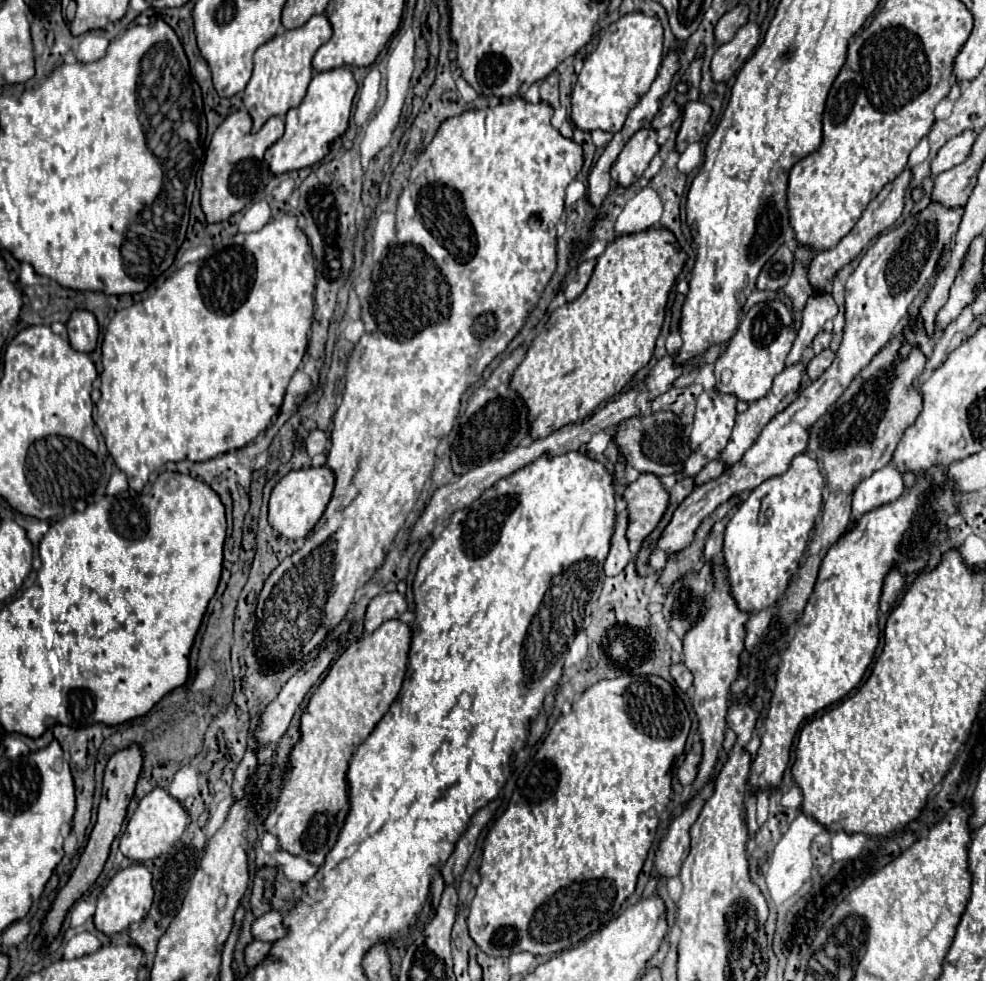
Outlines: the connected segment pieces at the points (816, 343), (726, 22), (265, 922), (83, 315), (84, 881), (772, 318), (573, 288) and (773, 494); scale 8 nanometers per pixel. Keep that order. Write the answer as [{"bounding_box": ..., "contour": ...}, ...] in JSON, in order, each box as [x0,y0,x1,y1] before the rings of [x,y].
[{"bounding_box":[811,332,831,354],"contour":[[[819,332],[819,334],[815,336],[815,340],[813,340],[811,348],[813,348],[813,352],[815,352],[815,354],[819,354],[821,350],[829,348],[829,342],[831,342],[831,334],[829,334],[829,332]]]},{"bounding_box":[715,4,749,46],"contour":[[[739,4],[727,14],[723,14],[723,18],[715,26],[715,44],[721,46],[729,42],[735,36],[735,32],[747,22],[747,16],[749,16],[749,8],[745,4]]]},{"bounding_box":[251,910,285,942],"contour":[[[271,910],[271,912],[265,912],[263,916],[259,916],[253,924],[251,924],[251,934],[255,940],[261,940],[261,942],[275,942],[277,938],[283,938],[285,936],[285,926],[281,922],[281,914]]]},{"bounding_box":[67,310,99,352],"contour":[[[73,310],[67,320],[69,344],[79,352],[93,352],[97,346],[99,326],[89,310]]]},{"bounding_box":[45,744,143,940],"contour":[[[131,744],[123,750],[117,750],[109,762],[107,762],[107,768],[105,768],[105,778],[103,778],[103,798],[99,802],[99,814],[97,814],[97,824],[93,826],[91,834],[89,834],[89,840],[87,840],[87,846],[79,858],[79,864],[75,868],[75,872],[71,874],[69,882],[61,888],[61,892],[57,894],[57,900],[51,908],[51,912],[47,914],[47,920],[45,920],[45,940],[53,940],[65,920],[65,914],[69,912],[69,908],[89,890],[89,886],[95,884],[99,872],[103,870],[103,864],[109,856],[109,848],[111,848],[111,842],[115,840],[115,836],[119,834],[121,830],[121,824],[125,820],[125,810],[127,810],[127,804],[133,796],[133,790],[135,790],[135,784],[137,784],[137,778],[141,774],[141,768],[143,768],[143,750],[139,744]]]},{"bounding_box":[715,300,795,402],"contour":[[[769,300],[755,304],[747,310],[739,330],[715,362],[715,388],[723,394],[735,394],[743,402],[763,398],[771,390],[773,378],[785,368],[785,356],[789,354],[795,336],[793,312],[785,302]]]},{"bounding_box":[565,260,595,302],"contour":[[[585,260],[577,266],[575,274],[571,274],[565,282],[565,298],[571,302],[575,300],[587,286],[591,274],[593,274],[593,268],[595,268],[595,260]]]},{"bounding_box":[723,454,823,612],"contour":[[[799,454],[781,476],[767,478],[753,488],[743,504],[731,516],[725,528],[723,558],[727,582],[737,606],[747,612],[773,608],[785,594],[793,574],[799,570],[809,532],[823,506],[823,474],[813,458]]]}]

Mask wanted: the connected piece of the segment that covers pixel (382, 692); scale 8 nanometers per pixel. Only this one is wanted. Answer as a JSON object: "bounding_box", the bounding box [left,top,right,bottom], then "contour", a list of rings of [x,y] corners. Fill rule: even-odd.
{"bounding_box":[263,620,411,866],"contour":[[[399,620],[383,622],[373,634],[347,646],[313,692],[301,714],[301,738],[289,754],[289,770],[285,772],[277,804],[263,822],[263,828],[277,836],[281,850],[317,866],[325,862],[325,854],[333,848],[349,810],[345,776],[351,752],[365,742],[397,698],[407,674],[409,642],[411,630],[407,624]]]}

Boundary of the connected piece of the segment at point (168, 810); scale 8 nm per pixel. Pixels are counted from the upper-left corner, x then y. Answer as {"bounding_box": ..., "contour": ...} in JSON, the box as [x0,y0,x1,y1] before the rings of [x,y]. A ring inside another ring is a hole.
{"bounding_box":[119,788,187,862],"contour":[[[153,788],[143,800],[139,800],[135,814],[129,818],[127,828],[119,840],[119,850],[125,858],[135,862],[159,858],[169,846],[179,842],[181,834],[187,828],[187,822],[187,812],[179,806],[179,802],[171,798],[163,788]]]}

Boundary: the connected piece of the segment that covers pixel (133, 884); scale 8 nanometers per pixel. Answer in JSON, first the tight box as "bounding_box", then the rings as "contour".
{"bounding_box":[93,864,153,936],"contour":[[[131,864],[119,872],[115,872],[107,886],[103,888],[101,896],[97,898],[97,910],[93,916],[93,924],[99,932],[111,936],[117,932],[123,932],[129,924],[141,922],[143,916],[149,912],[153,902],[153,886],[151,886],[151,874],[143,864]]]}

